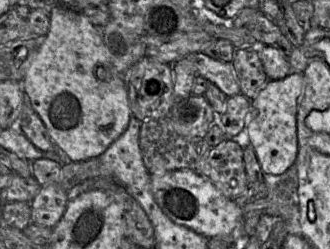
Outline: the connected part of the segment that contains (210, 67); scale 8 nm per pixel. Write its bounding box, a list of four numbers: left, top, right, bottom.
[185,52,240,97]

